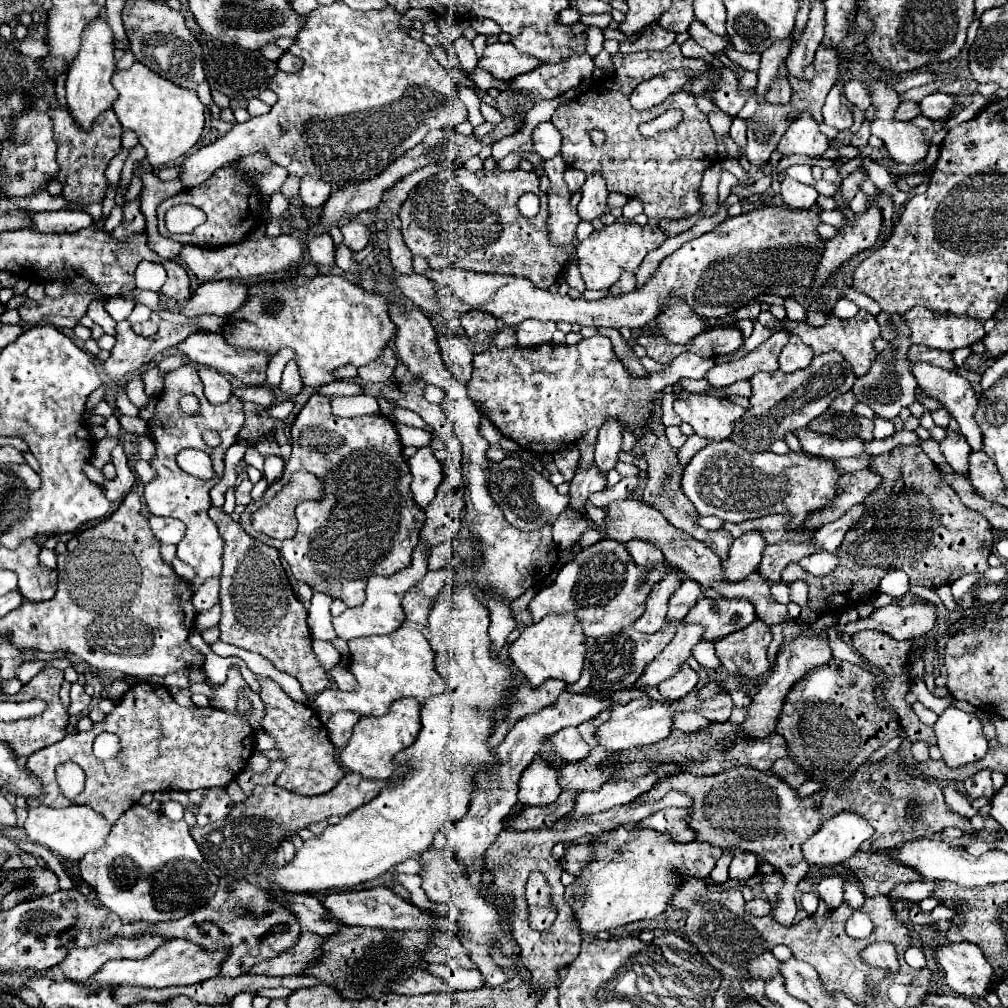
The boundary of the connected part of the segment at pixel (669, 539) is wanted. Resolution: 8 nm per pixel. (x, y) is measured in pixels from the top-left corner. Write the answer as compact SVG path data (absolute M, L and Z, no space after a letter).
M617 500L603 510L607 514L605 534L609 538L615 538L619 542L627 542L635 536L643 536L645 540L651 540L651 542L659 544L665 558L675 568L679 568L685 576L691 576L693 580L697 580L701 586L715 584L715 580L719 580L719 556L707 544L703 544L703 542L695 540L693 536L689 536L687 532L677 530L675 526L671 526L657 508L651 508L651 506L647 506L639 500Z

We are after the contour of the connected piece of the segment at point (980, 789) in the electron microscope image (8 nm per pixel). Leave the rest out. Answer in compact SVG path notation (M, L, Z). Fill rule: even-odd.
M981 770L977 774L973 774L971 778L967 778L965 782L965 790L969 794L969 798L979 798L979 796L985 796L985 798L991 798L993 796L993 784L991 784L991 770Z

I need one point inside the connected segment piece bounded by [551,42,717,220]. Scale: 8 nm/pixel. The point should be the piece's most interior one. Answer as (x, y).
(666, 177)

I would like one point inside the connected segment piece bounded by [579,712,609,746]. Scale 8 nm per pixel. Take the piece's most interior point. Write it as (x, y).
(588, 730)

